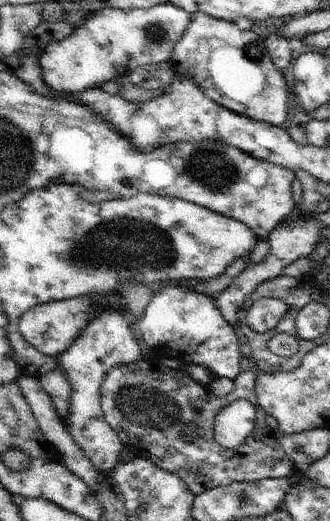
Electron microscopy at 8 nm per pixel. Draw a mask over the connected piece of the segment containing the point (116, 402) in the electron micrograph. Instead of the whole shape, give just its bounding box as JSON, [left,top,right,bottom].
[100,356,294,496]

